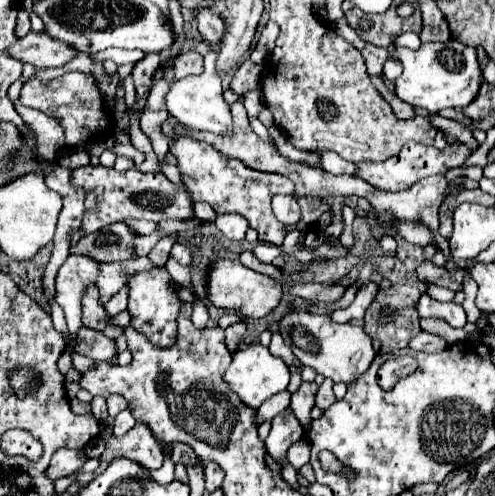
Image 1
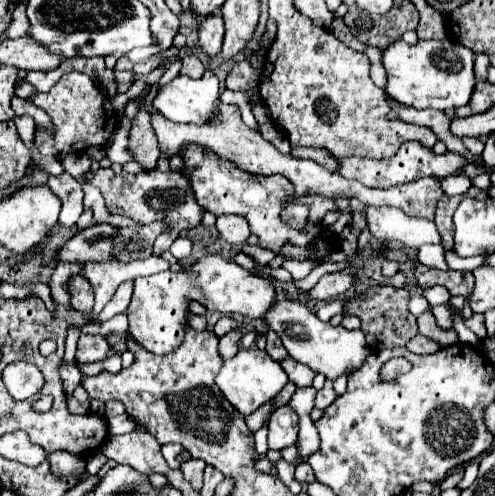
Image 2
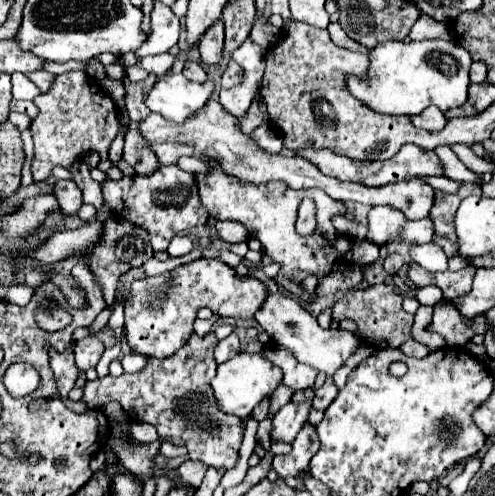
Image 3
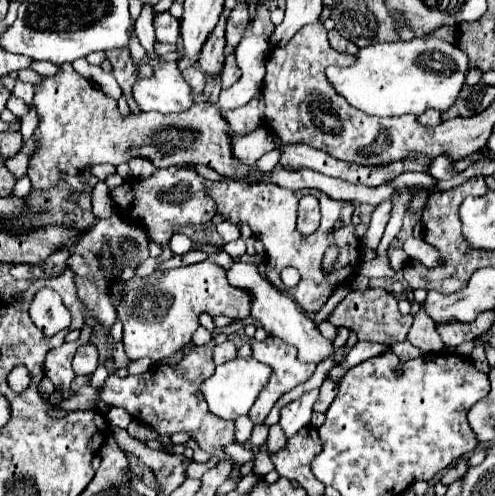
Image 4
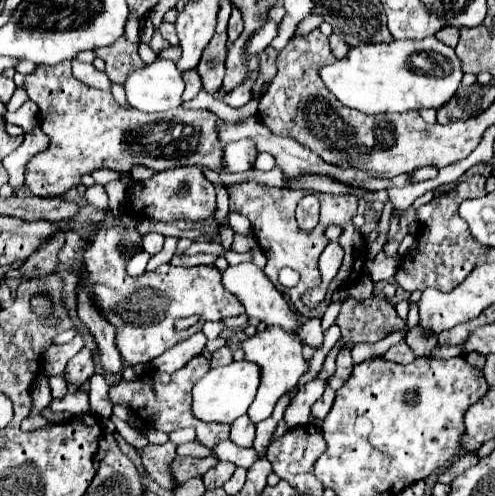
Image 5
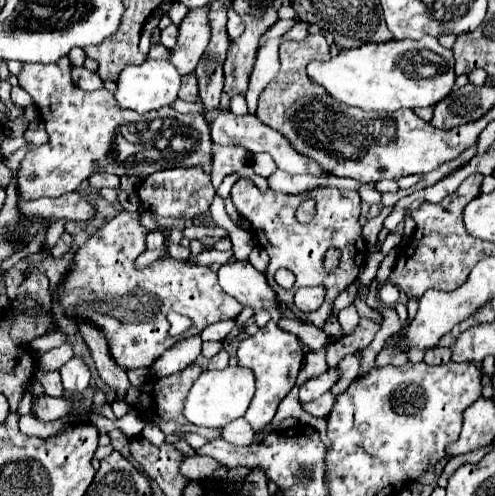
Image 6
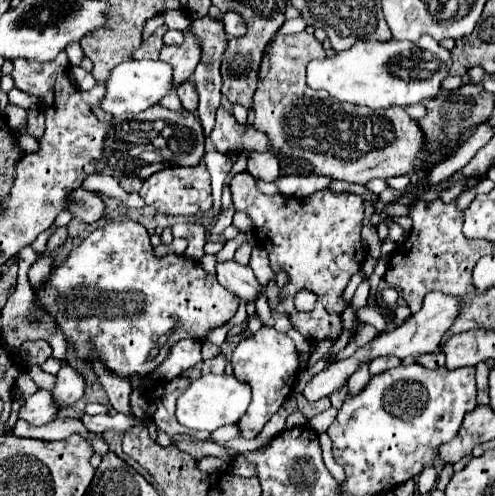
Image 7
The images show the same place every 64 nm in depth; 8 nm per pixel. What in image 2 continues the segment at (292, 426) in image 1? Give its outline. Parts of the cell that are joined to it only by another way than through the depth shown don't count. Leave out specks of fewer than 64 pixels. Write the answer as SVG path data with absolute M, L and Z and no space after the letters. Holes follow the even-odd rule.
M280 406L268 424L268 446L272 450L282 450L296 444L298 438L298 416L290 406Z

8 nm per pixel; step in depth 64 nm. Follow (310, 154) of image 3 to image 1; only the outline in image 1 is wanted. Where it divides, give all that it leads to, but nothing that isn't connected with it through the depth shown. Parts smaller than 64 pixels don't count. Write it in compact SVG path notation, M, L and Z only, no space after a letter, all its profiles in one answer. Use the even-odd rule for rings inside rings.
M408 142L408 144L404 144L404 148L402 148L396 156L384 160L384 164L356 162L356 174L354 174L354 176L366 180L366 182L372 184L374 188L396 192L396 190L404 190L404 188L412 186L412 184L414 184L416 180L420 180L420 178L434 176L434 174L446 174L450 168L462 166L470 154L472 154L472 152L470 152L464 144L460 144L460 142L458 142L458 144L452 144L452 146L446 146L444 150L436 150L434 146Z

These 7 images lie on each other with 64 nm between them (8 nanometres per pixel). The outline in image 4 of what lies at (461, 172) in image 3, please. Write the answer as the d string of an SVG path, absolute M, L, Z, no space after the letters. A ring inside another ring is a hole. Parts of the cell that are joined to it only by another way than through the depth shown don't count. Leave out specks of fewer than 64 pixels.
M438 156L438 158L428 166L426 174L432 176L432 178L436 178L438 182L440 182L440 180L452 180L452 176L458 176L458 174L452 174L452 164L454 164L454 162L448 162L448 158Z

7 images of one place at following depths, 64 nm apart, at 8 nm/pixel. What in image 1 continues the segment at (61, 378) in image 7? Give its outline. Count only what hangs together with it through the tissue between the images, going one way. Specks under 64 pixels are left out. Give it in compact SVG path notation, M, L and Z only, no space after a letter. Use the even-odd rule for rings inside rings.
M82 326L82 330L78 332L78 344L76 344L76 352L82 356L88 356L96 362L102 360L110 360L116 354L114 342L110 338L106 338L102 332L98 330L90 330L86 326Z

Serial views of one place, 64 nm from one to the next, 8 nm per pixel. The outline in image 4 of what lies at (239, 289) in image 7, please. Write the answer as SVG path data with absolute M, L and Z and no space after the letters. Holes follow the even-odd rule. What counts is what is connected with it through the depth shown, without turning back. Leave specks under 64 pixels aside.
M238 262L238 264L232 264L228 270L226 270L226 278L228 278L228 284L232 284L234 288L240 288L240 290L246 290L252 300L250 300L250 316L254 320L258 320L268 334L274 334L274 336L280 336L284 342L292 344L298 348L298 358L302 362L312 362L312 364L320 364L328 354L332 354L332 342L328 342L320 330L314 326L314 322L302 312L302 308L284 292L276 290L258 270L254 264L244 264L244 262Z

